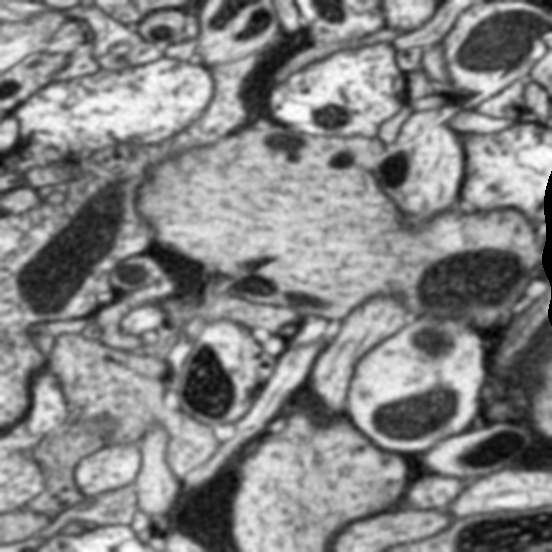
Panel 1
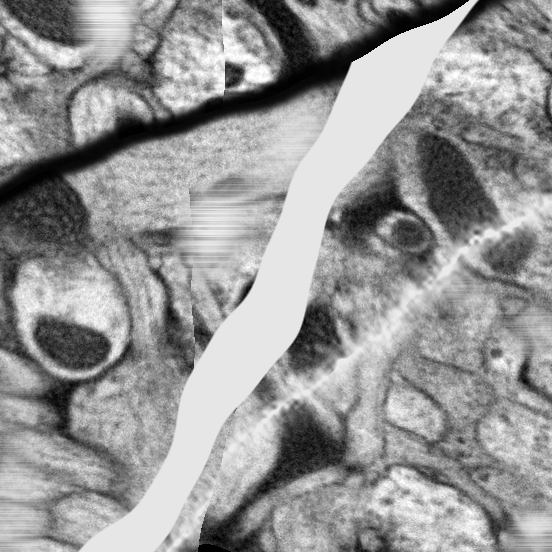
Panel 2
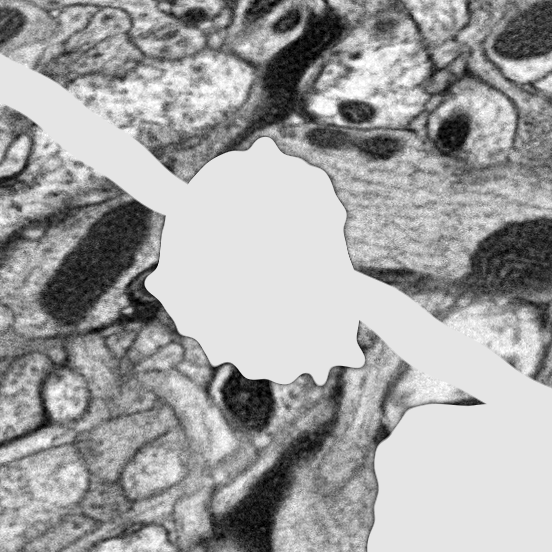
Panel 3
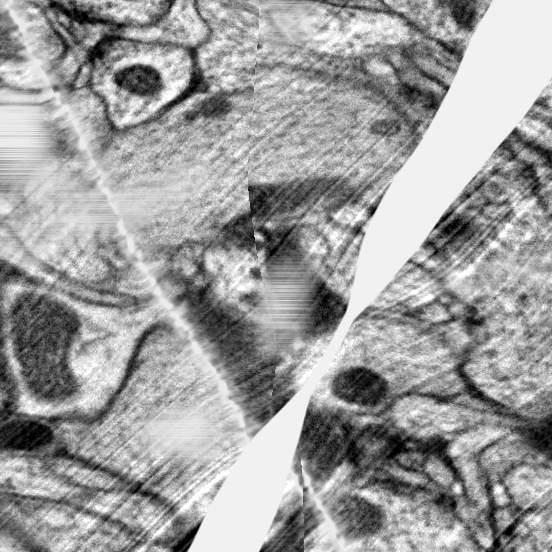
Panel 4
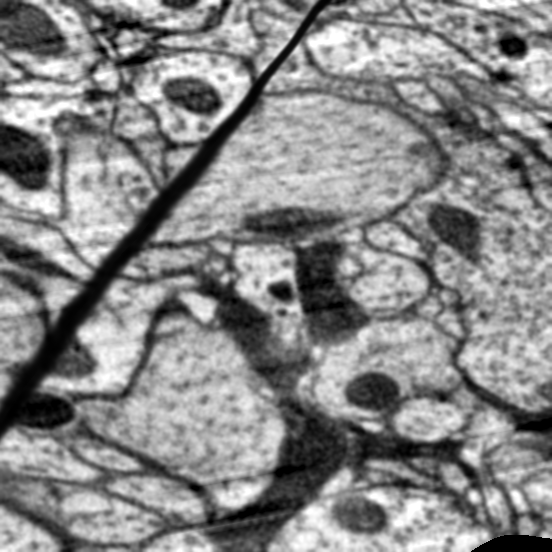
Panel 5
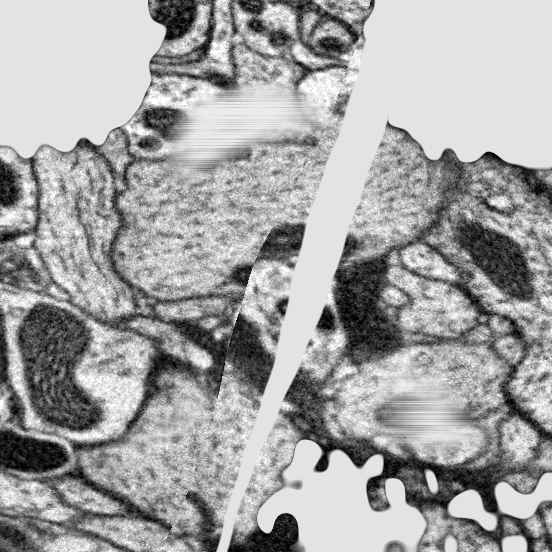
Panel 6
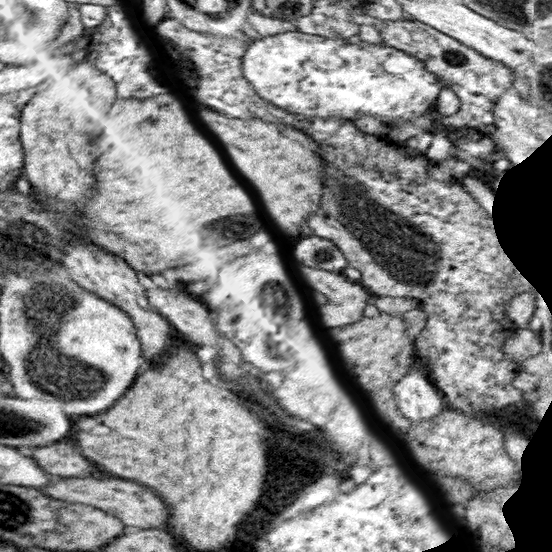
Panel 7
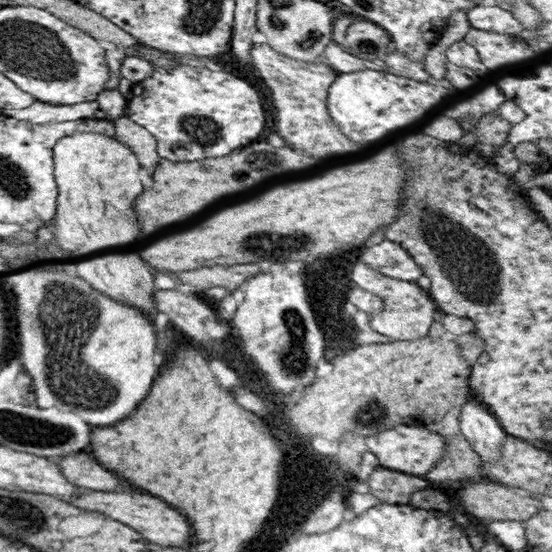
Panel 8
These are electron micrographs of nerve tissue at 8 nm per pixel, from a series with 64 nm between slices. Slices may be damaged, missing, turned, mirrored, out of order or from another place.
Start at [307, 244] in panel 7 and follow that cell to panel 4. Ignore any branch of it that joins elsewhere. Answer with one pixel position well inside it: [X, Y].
[352, 214]

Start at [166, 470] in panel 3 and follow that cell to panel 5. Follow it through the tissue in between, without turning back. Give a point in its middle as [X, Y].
[421, 420]

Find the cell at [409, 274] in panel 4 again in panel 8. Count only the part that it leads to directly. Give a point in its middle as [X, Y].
[402, 301]

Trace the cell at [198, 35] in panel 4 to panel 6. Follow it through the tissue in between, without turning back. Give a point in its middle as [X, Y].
[217, 62]

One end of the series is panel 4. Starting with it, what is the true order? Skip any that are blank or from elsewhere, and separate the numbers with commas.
4, 5, 6, 8, 7, 1, 2, 3

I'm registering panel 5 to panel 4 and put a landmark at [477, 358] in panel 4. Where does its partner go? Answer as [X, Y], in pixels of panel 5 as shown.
[465, 347]

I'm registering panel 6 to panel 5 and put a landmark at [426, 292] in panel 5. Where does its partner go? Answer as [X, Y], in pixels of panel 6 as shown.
[476, 319]

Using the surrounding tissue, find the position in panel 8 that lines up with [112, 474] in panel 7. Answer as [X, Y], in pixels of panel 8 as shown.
[126, 488]

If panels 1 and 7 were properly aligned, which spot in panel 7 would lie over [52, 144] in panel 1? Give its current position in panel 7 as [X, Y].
[402, 117]

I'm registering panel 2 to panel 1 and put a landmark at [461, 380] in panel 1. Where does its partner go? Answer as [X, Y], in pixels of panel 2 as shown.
[33, 302]

